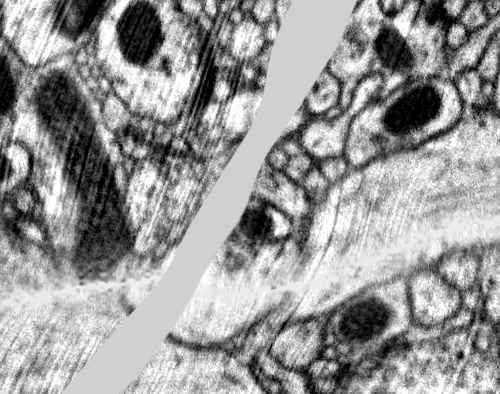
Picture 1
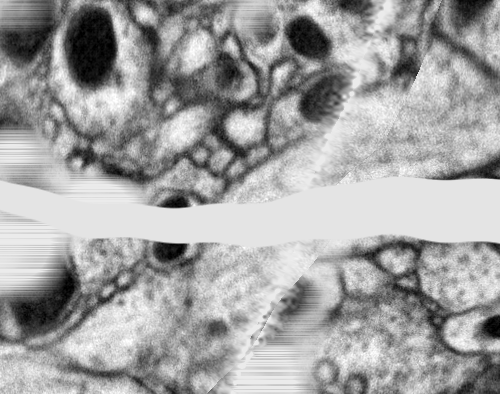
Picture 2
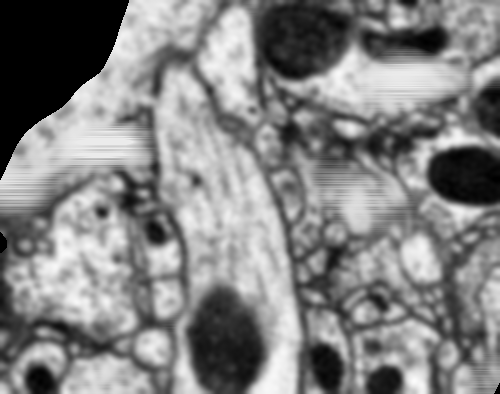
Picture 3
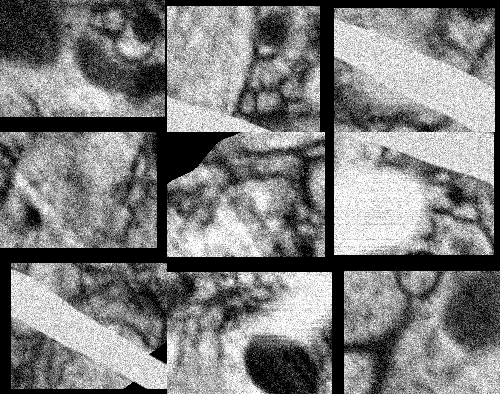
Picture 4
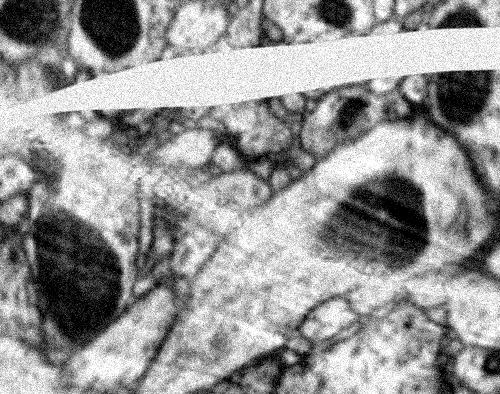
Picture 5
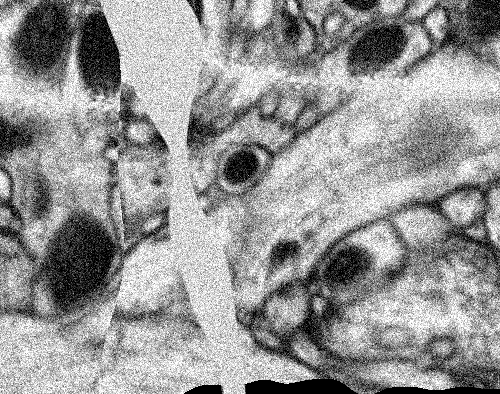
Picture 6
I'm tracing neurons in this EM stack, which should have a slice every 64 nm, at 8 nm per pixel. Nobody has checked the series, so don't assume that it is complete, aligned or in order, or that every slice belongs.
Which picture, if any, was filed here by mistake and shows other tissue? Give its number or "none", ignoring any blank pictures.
none

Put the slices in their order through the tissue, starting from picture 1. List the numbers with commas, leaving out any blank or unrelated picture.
1, 2, 6, 4, 3, 5

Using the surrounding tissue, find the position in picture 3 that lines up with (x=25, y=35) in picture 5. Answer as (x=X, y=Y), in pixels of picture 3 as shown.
(x=489, y=89)

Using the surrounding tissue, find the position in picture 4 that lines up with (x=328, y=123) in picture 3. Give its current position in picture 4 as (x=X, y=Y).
(x=12, y=112)

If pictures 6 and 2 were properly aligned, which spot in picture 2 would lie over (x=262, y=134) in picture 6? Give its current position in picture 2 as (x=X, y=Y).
(x=194, y=180)

